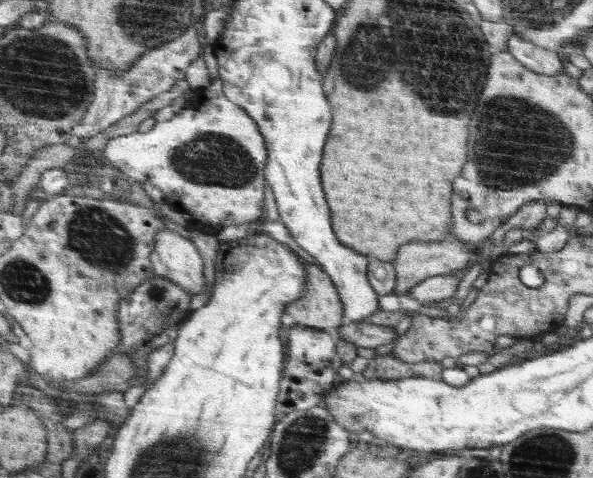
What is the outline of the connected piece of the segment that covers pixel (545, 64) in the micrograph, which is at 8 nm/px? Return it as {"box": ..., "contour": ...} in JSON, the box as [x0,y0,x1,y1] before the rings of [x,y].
{"box":[507,34,565,76],"contour":[[[517,34],[509,37],[507,47],[508,52],[531,71],[548,76],[565,74],[556,51],[533,45]]]}

